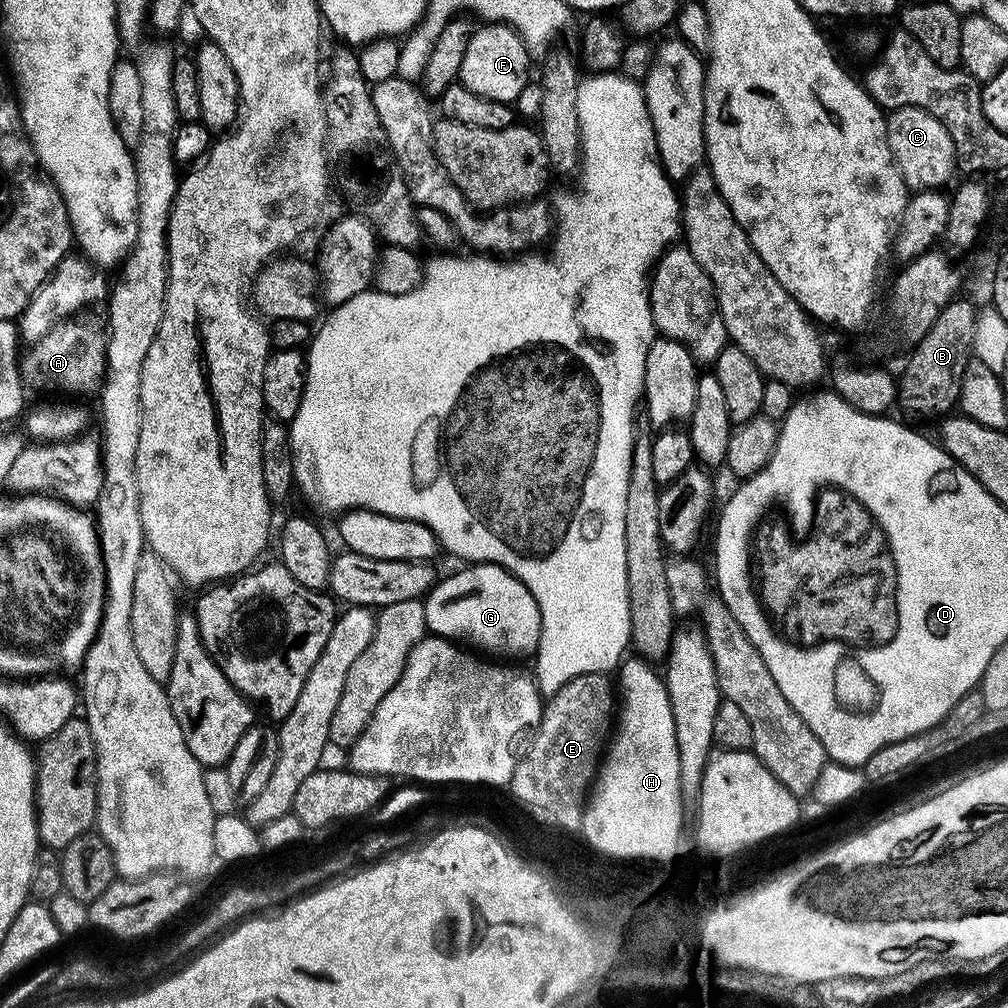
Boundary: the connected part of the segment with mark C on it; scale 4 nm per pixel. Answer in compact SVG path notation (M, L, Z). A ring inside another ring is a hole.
M906 106L891 109L887 113L886 119L888 121L886 138L890 146L890 154L909 189L916 192L940 190L945 187L943 184L952 175L957 175L954 142L946 130L946 126L942 126L942 122L938 122L938 118L934 118L934 114L914 106Z

